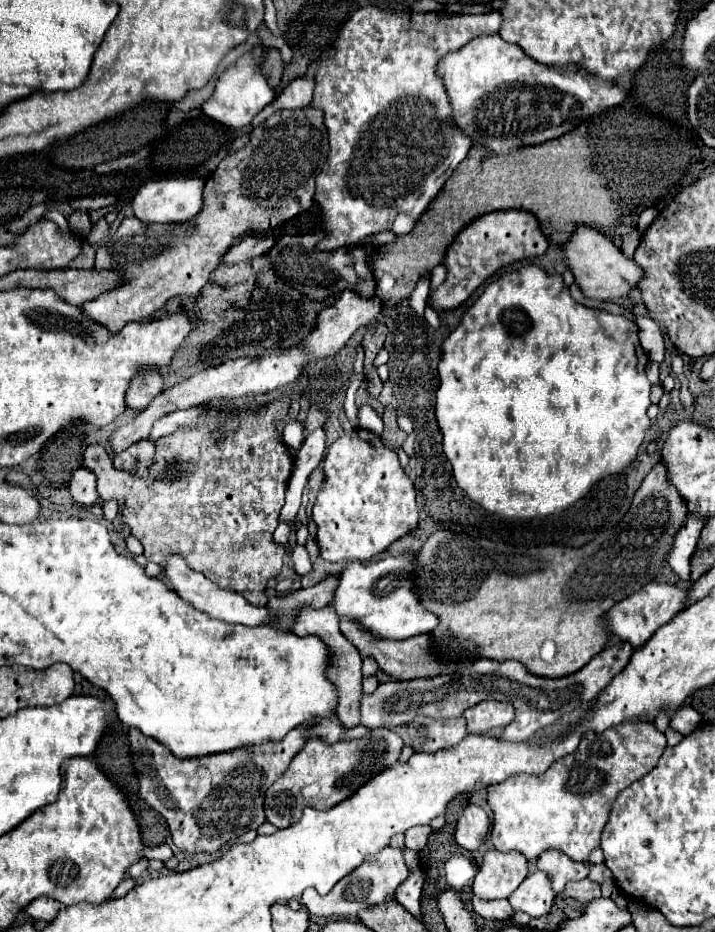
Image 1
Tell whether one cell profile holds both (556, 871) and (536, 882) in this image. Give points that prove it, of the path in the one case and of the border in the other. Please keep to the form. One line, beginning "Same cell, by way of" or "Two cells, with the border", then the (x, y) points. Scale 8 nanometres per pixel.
Two cells, with the border (536, 870), (541, 870), (544, 874), (547, 874), (548, 880), (551, 882), (551, 887), (553, 888), (553, 891), (556, 894)

